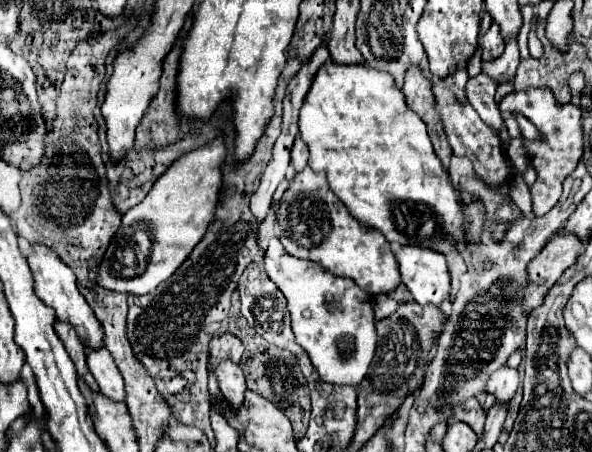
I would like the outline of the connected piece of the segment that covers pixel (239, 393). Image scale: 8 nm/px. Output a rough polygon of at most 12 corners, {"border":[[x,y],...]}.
{"border":[[225,359],[215,365],[223,397],[239,407],[247,391],[239,365]]}

